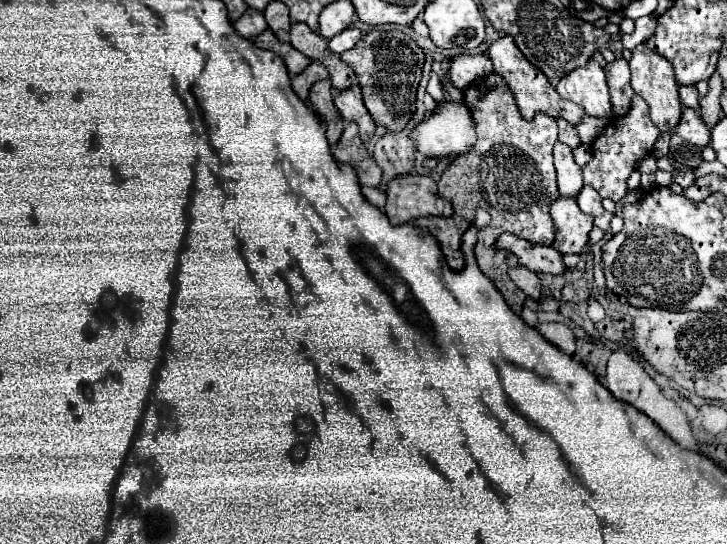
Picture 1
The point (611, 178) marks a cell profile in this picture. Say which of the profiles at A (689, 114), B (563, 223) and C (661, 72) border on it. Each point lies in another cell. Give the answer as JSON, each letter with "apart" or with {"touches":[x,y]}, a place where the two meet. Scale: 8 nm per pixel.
{"A":"apart","B":"apart","C":{"touches":[649,112]}}

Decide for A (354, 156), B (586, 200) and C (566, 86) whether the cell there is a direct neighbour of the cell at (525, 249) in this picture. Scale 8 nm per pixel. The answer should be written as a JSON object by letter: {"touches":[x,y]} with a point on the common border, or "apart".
{"A":"apart","B":"apart","C":"apart"}

